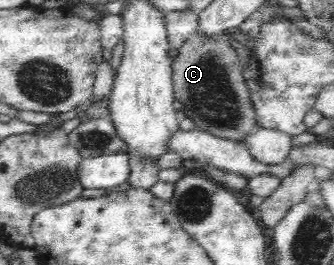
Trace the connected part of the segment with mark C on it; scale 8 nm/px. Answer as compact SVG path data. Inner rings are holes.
M199 31L193 33L173 59L172 84L175 99L181 102L181 118L191 118L195 128L211 135L239 142L253 133L258 124L249 88L241 74L239 51L231 45L235 39L229 32L215 37Z

